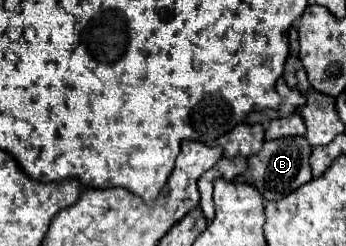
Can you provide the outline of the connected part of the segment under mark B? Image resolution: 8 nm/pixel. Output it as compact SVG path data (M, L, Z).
M287 136L287 138L277 138L271 142L265 142L259 154L253 154L247 158L249 166L247 172L237 176L237 182L247 182L255 186L267 202L281 200L289 192L297 190L299 186L307 184L311 176L311 166L309 166L309 156L313 152L313 146L305 140L305 136Z

